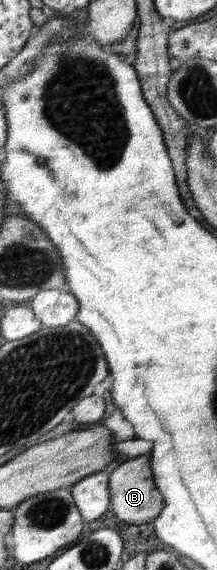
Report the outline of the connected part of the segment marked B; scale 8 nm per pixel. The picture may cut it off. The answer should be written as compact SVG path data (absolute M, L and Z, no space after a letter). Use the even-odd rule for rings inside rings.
M144 455L124 460L120 465L110 470L110 512L113 512L119 520L131 522L131 524L145 524L152 522L164 510L164 496L156 487L154 472L151 466L151 456Z

